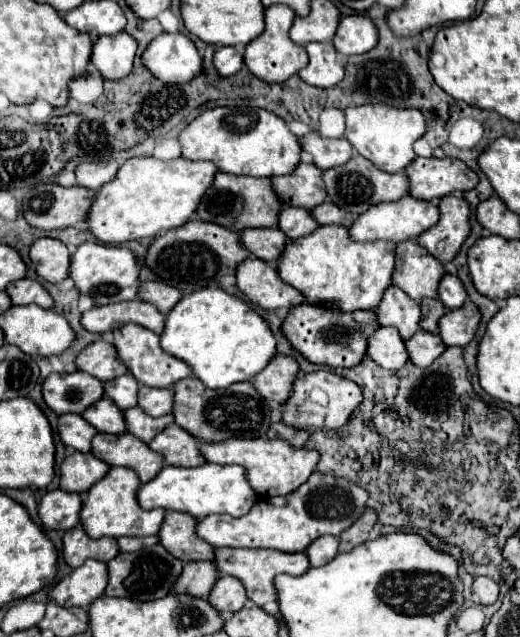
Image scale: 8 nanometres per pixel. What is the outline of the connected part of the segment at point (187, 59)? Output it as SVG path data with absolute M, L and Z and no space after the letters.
M160 34L142 52L144 68L158 80L170 84L190 82L202 72L202 58L194 42L180 34Z

